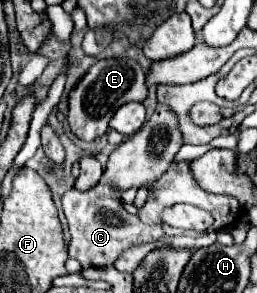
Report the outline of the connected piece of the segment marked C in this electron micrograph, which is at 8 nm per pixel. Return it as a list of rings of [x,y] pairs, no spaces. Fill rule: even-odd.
[[[157,103],[155,113],[147,119],[143,129],[131,135],[109,155],[107,169],[97,187],[89,191],[77,191],[73,187],[63,195],[61,203],[71,233],[69,241],[71,259],[77,259],[83,265],[83,269],[109,267],[121,255],[121,251],[139,243],[149,243],[163,235],[159,227],[149,227],[141,223],[137,215],[129,215],[127,211],[123,211],[119,191],[125,191],[129,187],[141,187],[143,183],[161,177],[167,171],[173,157],[177,155],[177,151],[181,149],[181,145],[183,143],[181,143],[181,131],[177,131],[177,115],[173,115],[173,111],[165,107],[165,103]]]

